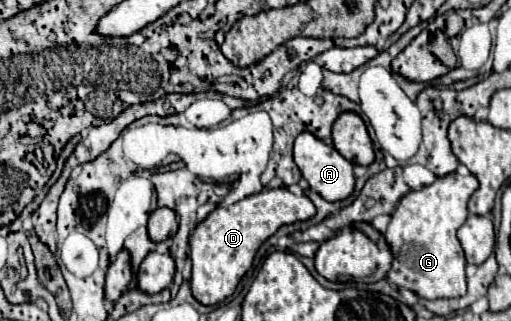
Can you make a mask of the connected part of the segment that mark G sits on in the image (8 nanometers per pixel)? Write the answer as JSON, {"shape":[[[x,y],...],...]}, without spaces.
{"shape":[[[450,173],[446,177],[438,177],[432,185],[422,187],[420,191],[410,191],[400,199],[396,211],[392,213],[388,231],[384,233],[384,239],[394,255],[392,269],[386,275],[388,283],[396,287],[406,287],[422,299],[450,299],[450,297],[462,297],[466,293],[466,275],[464,275],[466,261],[456,231],[468,217],[466,205],[476,189],[478,189],[478,179],[474,175],[462,177],[458,173]]]}

